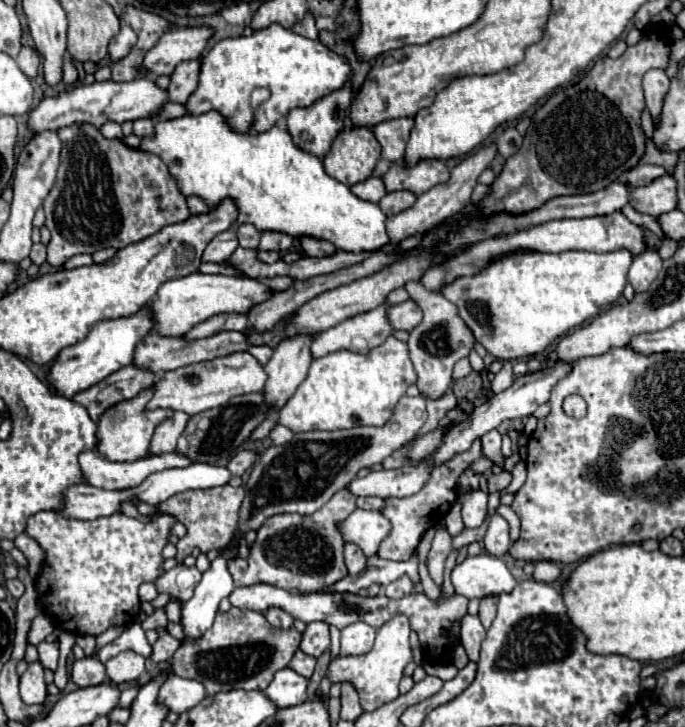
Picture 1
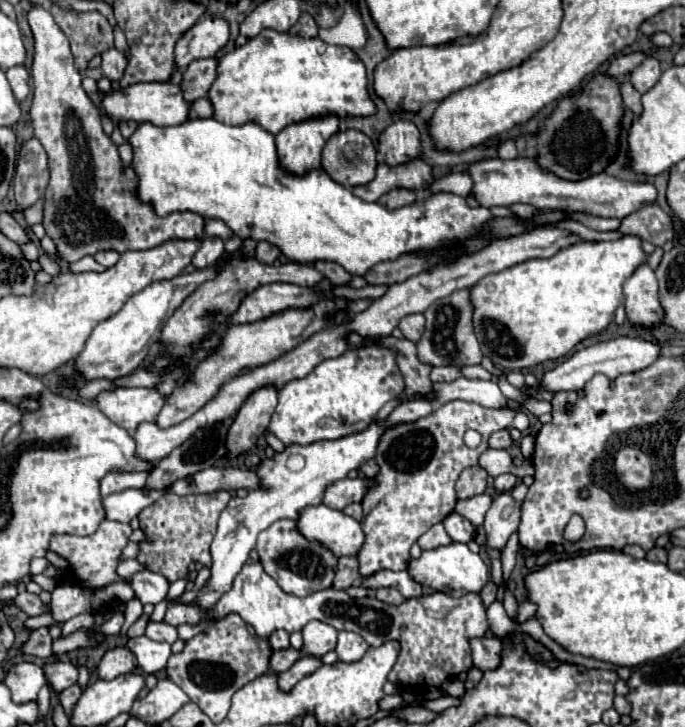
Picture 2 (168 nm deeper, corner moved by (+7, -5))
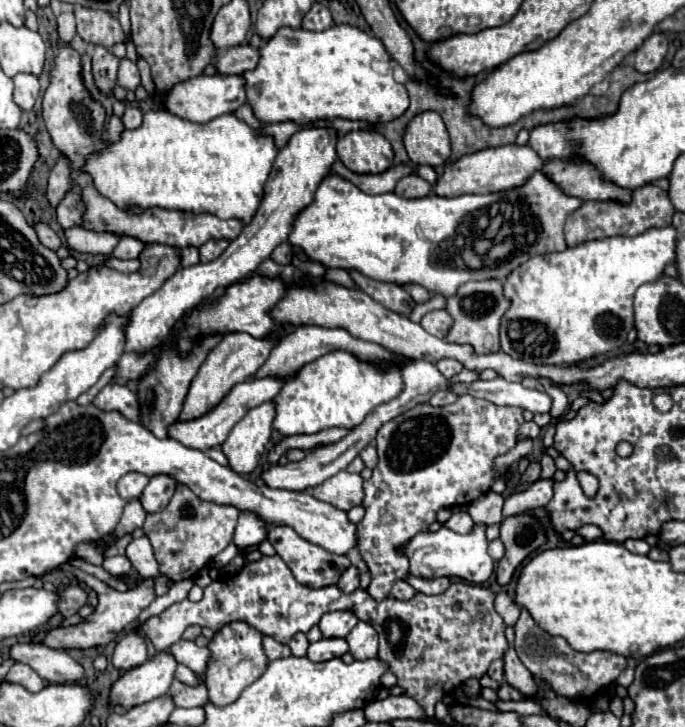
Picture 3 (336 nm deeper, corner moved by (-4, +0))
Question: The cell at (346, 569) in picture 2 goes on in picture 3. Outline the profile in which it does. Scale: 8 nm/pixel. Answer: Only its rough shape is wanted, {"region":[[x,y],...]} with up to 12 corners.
{"region":[[352,565],[340,575],[338,587],[344,593],[358,589],[358,569]]}

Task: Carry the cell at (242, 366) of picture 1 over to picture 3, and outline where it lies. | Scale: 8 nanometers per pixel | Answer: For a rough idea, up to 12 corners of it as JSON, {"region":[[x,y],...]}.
{"region":[[108,383],[94,399],[104,411],[140,421],[140,399],[126,385]]}

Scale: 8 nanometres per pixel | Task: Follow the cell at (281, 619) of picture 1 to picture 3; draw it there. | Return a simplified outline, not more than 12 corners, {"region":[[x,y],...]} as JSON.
{"region":[[296,633],[288,647],[294,657],[304,657],[308,645],[304,633]]}

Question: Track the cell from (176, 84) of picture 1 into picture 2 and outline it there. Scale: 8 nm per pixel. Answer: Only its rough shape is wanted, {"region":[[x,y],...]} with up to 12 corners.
{"region":[[217,58],[193,60],[181,82],[185,98],[207,96]]}

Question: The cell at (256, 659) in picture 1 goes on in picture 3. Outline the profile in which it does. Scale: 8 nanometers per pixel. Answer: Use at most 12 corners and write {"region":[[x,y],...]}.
{"region":[[232,621],[208,641],[204,685],[218,707],[262,677],[262,633]]}

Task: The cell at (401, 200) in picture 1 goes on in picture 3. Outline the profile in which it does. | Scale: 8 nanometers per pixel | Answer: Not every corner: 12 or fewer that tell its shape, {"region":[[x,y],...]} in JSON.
{"region":[[408,175],[398,181],[394,193],[416,199],[426,197],[432,185]]}

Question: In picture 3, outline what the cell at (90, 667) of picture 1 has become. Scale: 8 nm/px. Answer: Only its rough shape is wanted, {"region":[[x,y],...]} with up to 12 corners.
{"region":[[18,643],[12,659],[48,683],[76,683],[84,667],[62,649]]}

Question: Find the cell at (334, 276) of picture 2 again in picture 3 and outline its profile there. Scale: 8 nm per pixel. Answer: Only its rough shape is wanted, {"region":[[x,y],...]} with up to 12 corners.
{"region":[[350,277],[386,309],[410,315],[416,303],[400,285],[370,279]]}

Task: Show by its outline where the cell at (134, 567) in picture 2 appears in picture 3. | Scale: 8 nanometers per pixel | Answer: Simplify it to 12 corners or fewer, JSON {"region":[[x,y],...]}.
{"region":[[126,555],[106,557],[102,567],[110,575],[124,575],[132,569]]}

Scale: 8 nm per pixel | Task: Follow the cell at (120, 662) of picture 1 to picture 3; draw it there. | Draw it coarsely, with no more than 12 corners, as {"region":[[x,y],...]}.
{"region":[[140,635],[122,637],[116,643],[112,665],[128,671],[148,659]]}

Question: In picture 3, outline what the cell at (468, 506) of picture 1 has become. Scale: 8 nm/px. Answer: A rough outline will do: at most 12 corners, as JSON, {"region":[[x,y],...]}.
{"region":[[458,511],[444,523],[456,533],[472,533],[474,521]]}

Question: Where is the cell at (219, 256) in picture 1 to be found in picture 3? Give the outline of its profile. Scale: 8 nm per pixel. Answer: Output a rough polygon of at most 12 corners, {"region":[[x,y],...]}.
{"region":[[212,239],[200,247],[200,261],[220,257],[228,247],[226,239]]}

